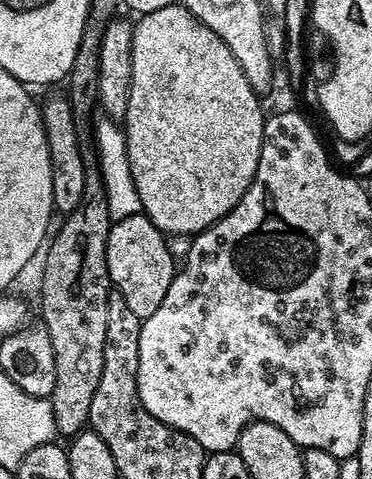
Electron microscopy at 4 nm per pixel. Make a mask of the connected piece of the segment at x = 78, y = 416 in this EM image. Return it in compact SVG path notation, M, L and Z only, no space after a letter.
M86 166L84 203L60 227L56 236L47 244L48 256L44 259L44 276L40 279L40 307L44 310L43 326L50 333L50 345L54 345L54 393L52 408L56 430L61 436L71 437L89 426L90 405L94 401L94 389L102 377L102 361L106 349L106 309L108 308L108 270L106 269L106 241L114 220L108 216L108 202L100 169Z

